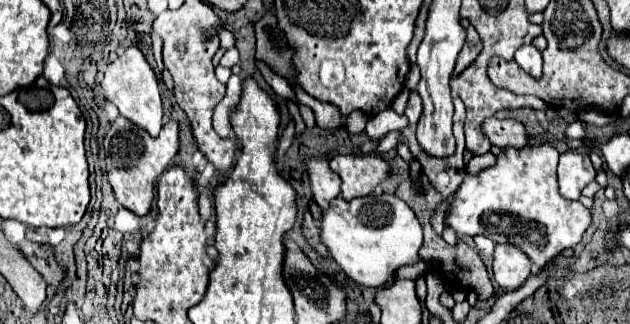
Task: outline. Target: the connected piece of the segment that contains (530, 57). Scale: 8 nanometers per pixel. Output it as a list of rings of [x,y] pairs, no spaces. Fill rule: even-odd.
[[[523,45],[523,49],[519,49],[517,53],[515,53],[515,61],[521,65],[521,69],[525,71],[525,73],[529,73],[531,77],[535,77],[535,79],[539,79],[543,73],[541,73],[541,65],[543,65],[543,61],[541,61],[541,53],[533,47],[533,45]]]

